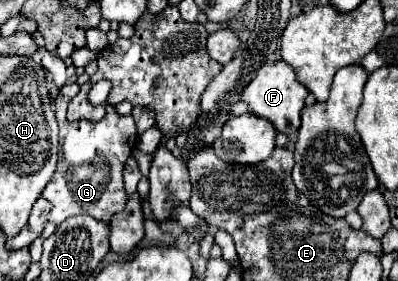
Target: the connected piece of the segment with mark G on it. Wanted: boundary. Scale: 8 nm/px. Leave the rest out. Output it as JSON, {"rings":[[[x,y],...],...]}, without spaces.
{"rings":[[[71,83],[61,87],[55,99],[55,115],[59,123],[59,163],[53,179],[47,183],[43,197],[53,203],[49,221],[59,225],[73,215],[91,215],[99,221],[111,221],[111,217],[125,209],[127,191],[123,185],[123,165],[131,157],[137,143],[137,127],[131,115],[119,115],[113,107],[107,109],[103,121],[75,121],[69,123],[65,113],[69,101],[79,93],[79,85]]]}

